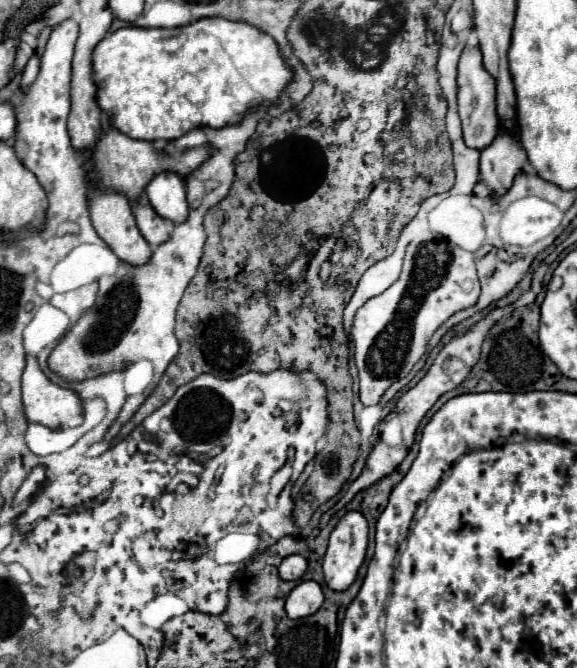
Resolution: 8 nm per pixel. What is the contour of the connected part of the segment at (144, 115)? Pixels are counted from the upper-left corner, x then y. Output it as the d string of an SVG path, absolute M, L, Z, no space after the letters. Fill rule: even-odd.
M202 18L194 24L188 26L180 26L180 28L138 28L138 26L126 26L116 30L114 34L106 36L94 50L92 56L92 66L94 66L94 80L98 86L98 106L110 116L112 124L124 132L130 138L136 140L176 140L182 134L190 132L192 128L198 126L210 126L210 128L224 128L230 124L238 124L244 114L252 108L258 106L270 106L270 104L278 104L278 100L284 96L286 86L292 82L294 72L290 68L290 64L286 62L286 58L282 56L282 52L278 52L278 44L272 36L266 36L266 32L246 24L246 22L232 22L226 18Z

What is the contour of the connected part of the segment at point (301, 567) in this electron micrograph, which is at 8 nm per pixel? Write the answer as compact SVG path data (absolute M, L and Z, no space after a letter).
M292 554L284 558L278 570L280 570L282 580L300 580L308 572L308 560L300 554Z

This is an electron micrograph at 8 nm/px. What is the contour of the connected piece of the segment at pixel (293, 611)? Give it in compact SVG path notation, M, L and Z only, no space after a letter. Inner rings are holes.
M304 580L286 598L286 614L290 620L300 620L316 614L322 602L324 602L324 594L320 584L314 580Z

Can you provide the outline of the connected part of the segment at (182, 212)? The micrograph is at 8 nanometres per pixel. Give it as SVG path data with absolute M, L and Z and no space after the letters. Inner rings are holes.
M162 172L154 176L146 186L146 196L158 216L170 220L172 224L182 224L190 212L186 202L186 184L178 174Z

